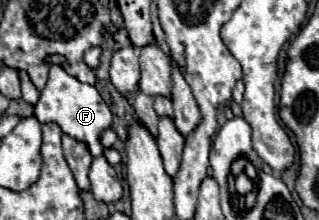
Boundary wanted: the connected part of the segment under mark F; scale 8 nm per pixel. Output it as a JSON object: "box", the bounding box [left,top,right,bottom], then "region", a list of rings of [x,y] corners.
{"box":[33,65,113,157],"region":[[[53,65],[49,71],[49,81],[45,89],[41,91],[39,103],[35,105],[33,117],[39,123],[59,123],[61,129],[71,135],[77,141],[83,141],[93,157],[103,155],[103,145],[101,145],[101,133],[113,125],[113,115],[107,107],[107,103],[101,99],[99,91],[93,85],[79,83],[75,77],[63,71],[63,67]]]}

